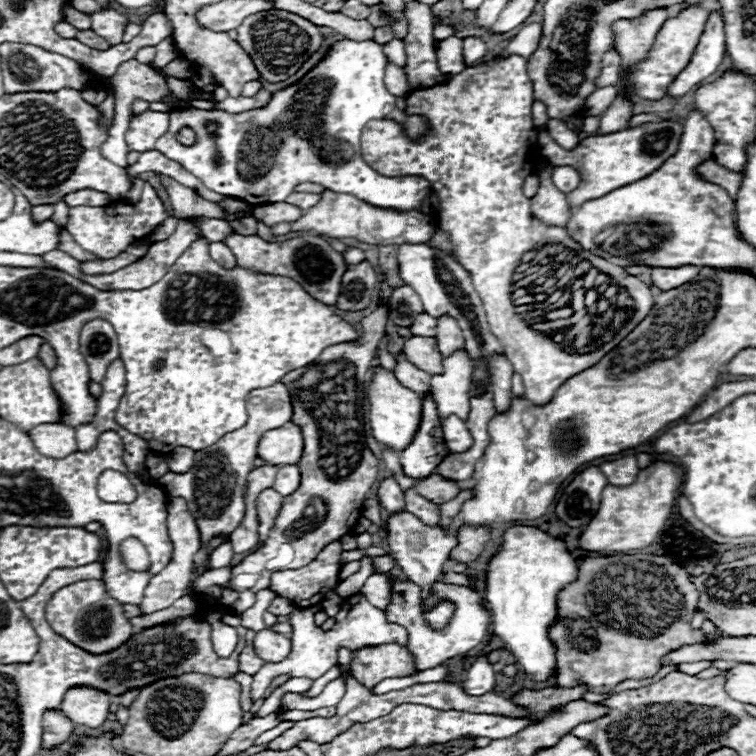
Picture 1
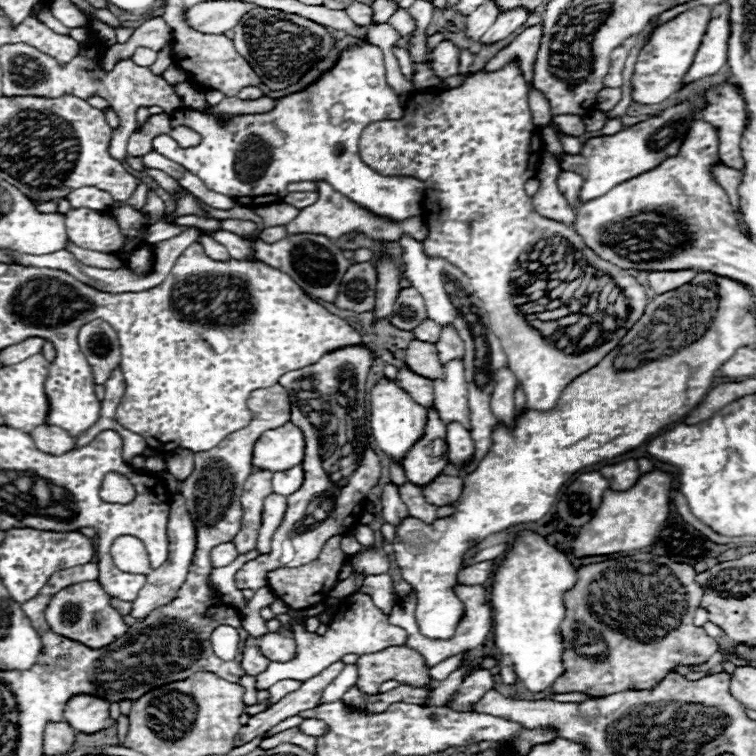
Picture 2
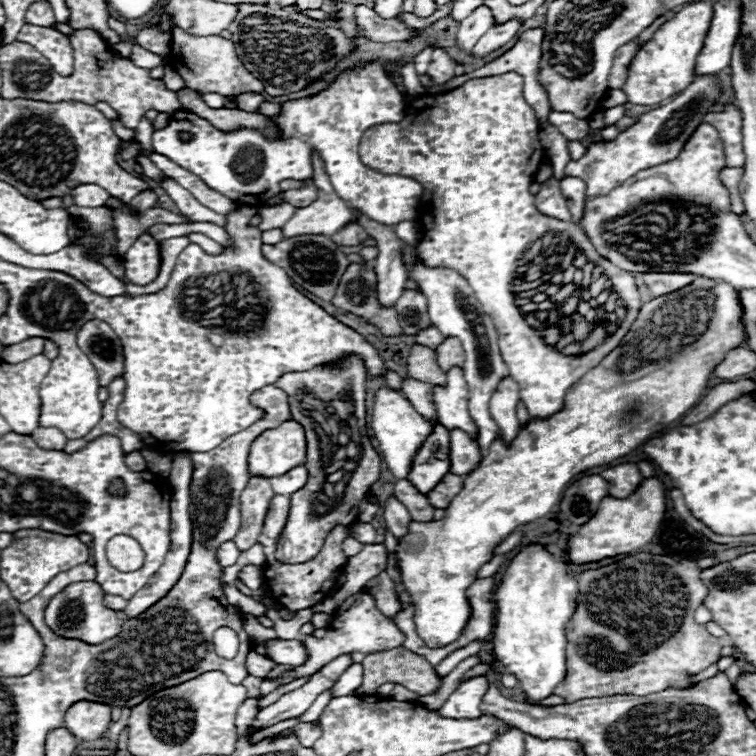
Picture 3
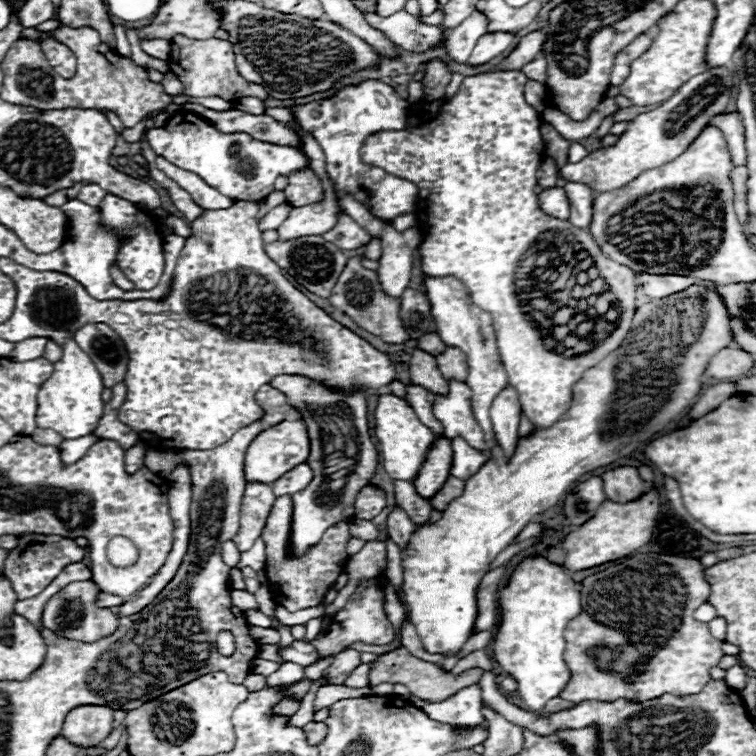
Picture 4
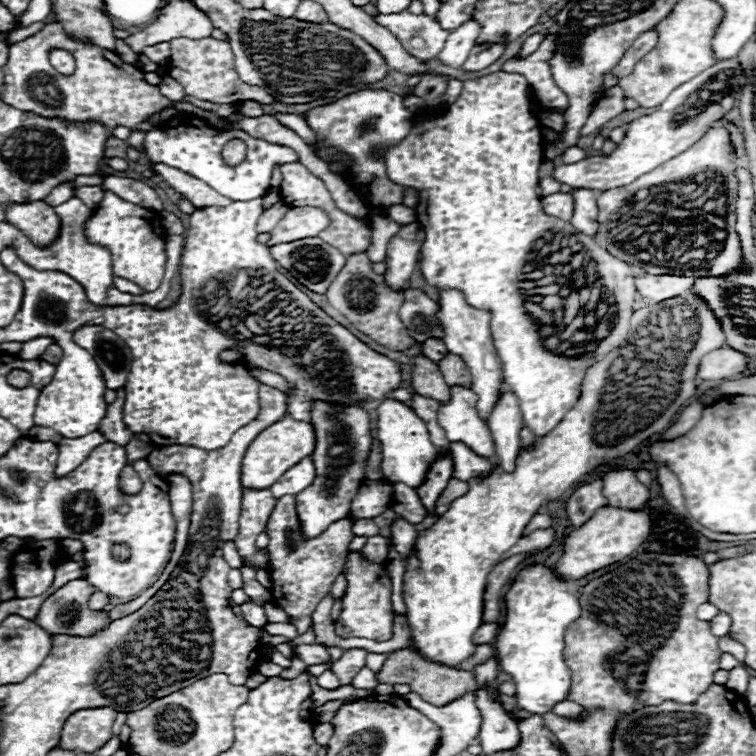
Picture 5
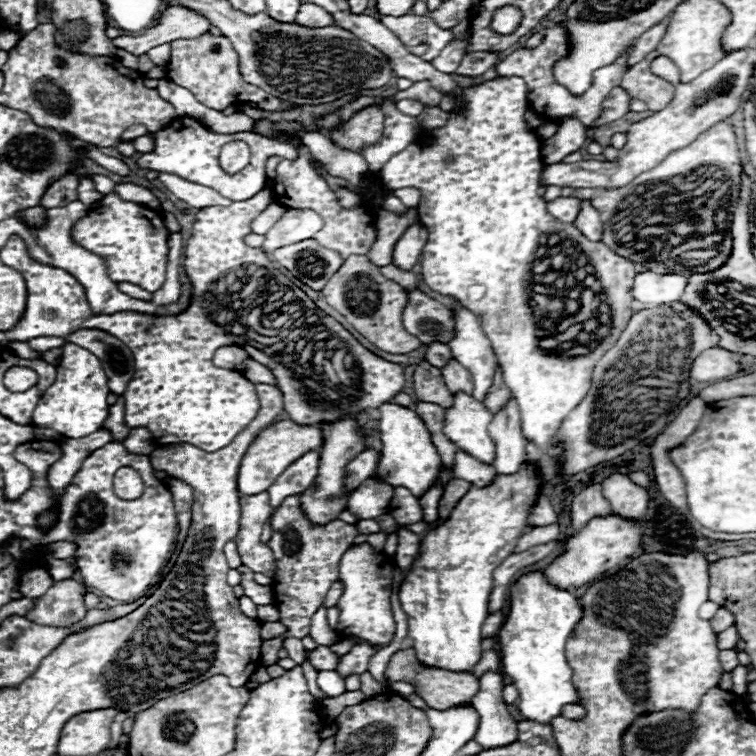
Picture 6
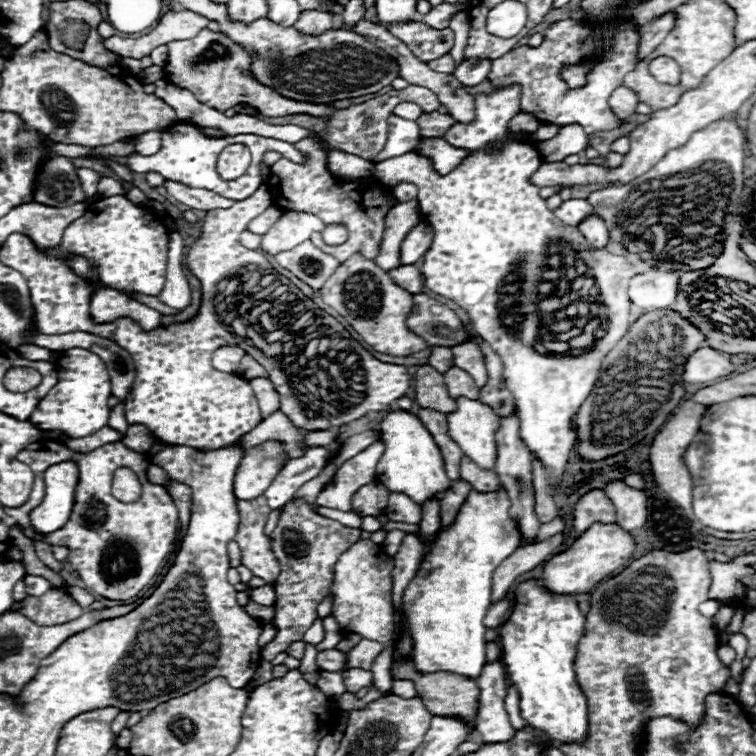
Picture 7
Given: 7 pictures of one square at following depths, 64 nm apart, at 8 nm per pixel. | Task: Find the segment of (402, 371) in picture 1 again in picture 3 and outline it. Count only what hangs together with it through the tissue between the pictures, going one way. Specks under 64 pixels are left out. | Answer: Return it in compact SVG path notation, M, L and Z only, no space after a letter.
M404 378L402 394L412 402L412 406L418 410L418 414L422 414L432 426L438 424L438 416L434 414L434 406L432 406L434 388L430 384L418 382L414 378Z

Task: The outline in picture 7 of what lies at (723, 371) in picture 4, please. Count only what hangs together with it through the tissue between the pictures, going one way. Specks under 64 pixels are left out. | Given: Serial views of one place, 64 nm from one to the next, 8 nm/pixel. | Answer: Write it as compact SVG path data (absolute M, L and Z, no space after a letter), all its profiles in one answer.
M702 348L690 354L684 362L684 384L704 384L704 382L716 382L728 374L732 374L734 366L730 362L730 354L718 352L712 348Z

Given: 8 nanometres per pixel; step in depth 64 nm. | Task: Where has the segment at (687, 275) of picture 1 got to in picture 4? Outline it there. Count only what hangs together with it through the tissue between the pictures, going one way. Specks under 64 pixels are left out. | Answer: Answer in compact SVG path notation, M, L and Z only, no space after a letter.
M638 274L636 282L650 300L666 298L670 294L682 292L682 290L690 288L692 284L696 284L694 278L676 276L676 274Z

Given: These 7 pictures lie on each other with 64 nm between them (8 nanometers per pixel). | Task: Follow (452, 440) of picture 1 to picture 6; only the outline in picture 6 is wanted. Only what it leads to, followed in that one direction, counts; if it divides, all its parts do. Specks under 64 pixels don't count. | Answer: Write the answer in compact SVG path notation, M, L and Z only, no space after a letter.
M458 450L456 454L456 468L454 468L454 478L466 480L478 488L490 486L496 478L496 470L494 466L486 466L474 458L470 458L470 454L466 454L464 450Z

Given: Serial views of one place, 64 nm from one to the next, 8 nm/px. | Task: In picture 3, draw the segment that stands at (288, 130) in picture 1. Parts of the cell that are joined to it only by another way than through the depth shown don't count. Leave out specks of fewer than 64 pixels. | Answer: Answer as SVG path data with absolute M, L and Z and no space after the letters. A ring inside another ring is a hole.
M362 62L356 70L340 74L334 84L318 96L282 104L282 114L272 118L284 132L282 140L266 140L256 130L220 132L208 120L180 108L172 114L166 128L152 134L152 148L156 154L170 158L174 164L200 176L212 190L248 206L260 206L278 194L280 180L312 178L310 154L312 150L318 150L334 190L372 220L394 226L418 216L422 186L412 178L388 176L364 166L358 156L358 144L362 132L370 126L400 122L404 118L404 108L402 94L386 78L380 64ZM180 132L188 132L192 140L180 140Z

